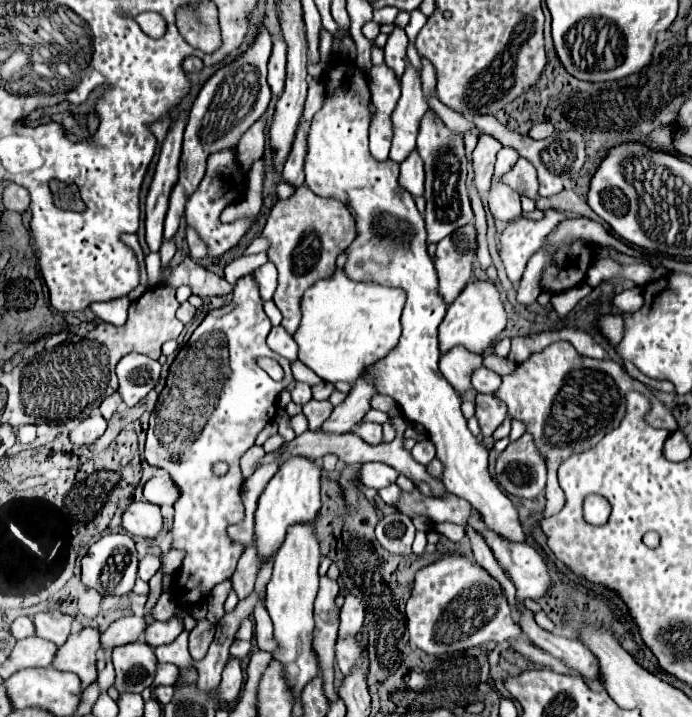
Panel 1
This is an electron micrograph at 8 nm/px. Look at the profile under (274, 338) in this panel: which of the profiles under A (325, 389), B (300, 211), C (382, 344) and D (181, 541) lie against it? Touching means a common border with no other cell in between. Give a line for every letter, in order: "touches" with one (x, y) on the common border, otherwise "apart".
A: apart
B: touches (286, 329)
C: touches (297, 345)
D: touches (273, 349)

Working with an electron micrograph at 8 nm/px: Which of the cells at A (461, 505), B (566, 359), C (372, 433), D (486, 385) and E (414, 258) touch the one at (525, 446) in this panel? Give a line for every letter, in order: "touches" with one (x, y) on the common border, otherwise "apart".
A: apart
B: touches (543, 459)
C: apart
D: apart
E: touches (502, 489)

